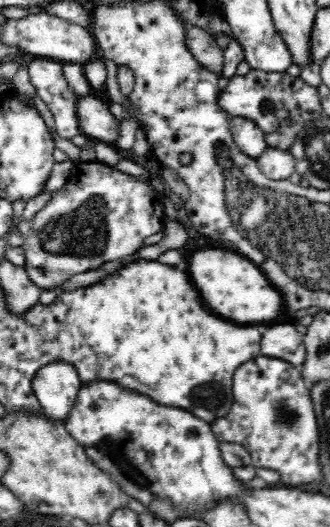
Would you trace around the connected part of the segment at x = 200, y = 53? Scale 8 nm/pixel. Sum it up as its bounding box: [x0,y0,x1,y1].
[186,26,225,76]

